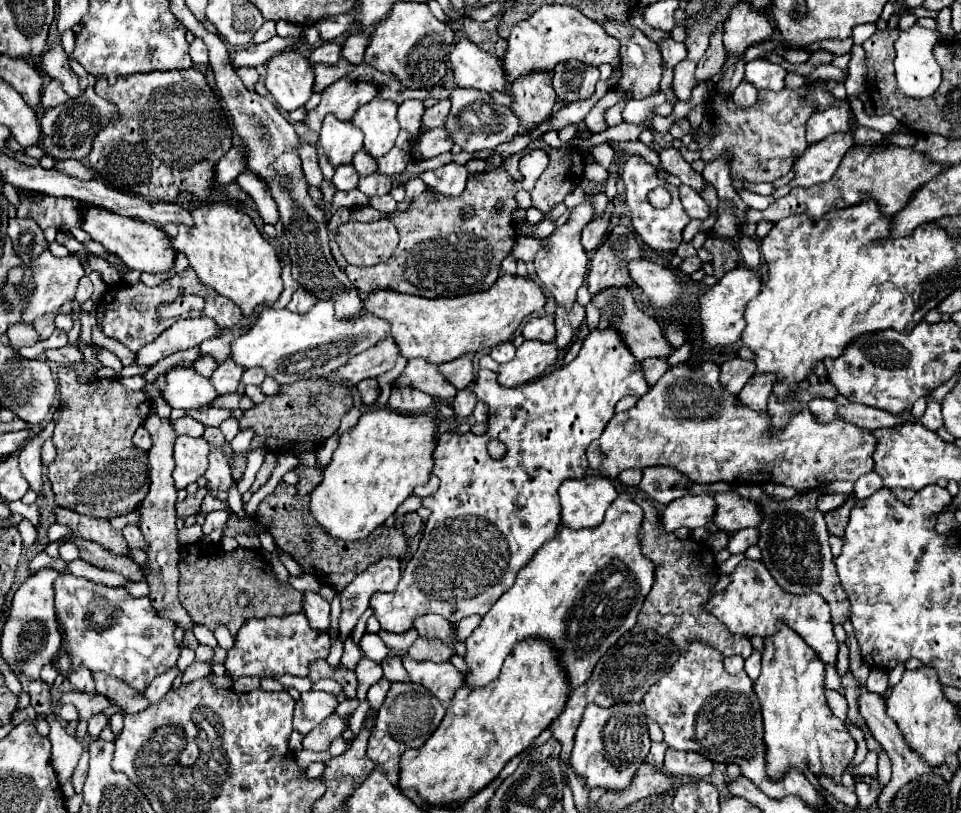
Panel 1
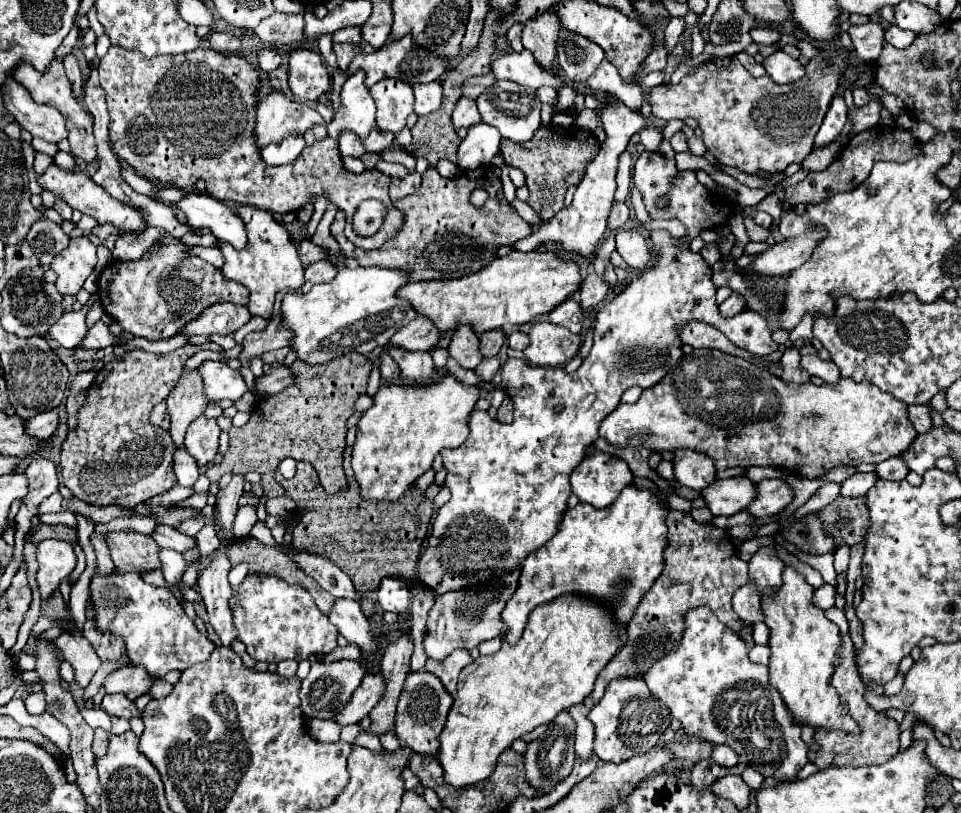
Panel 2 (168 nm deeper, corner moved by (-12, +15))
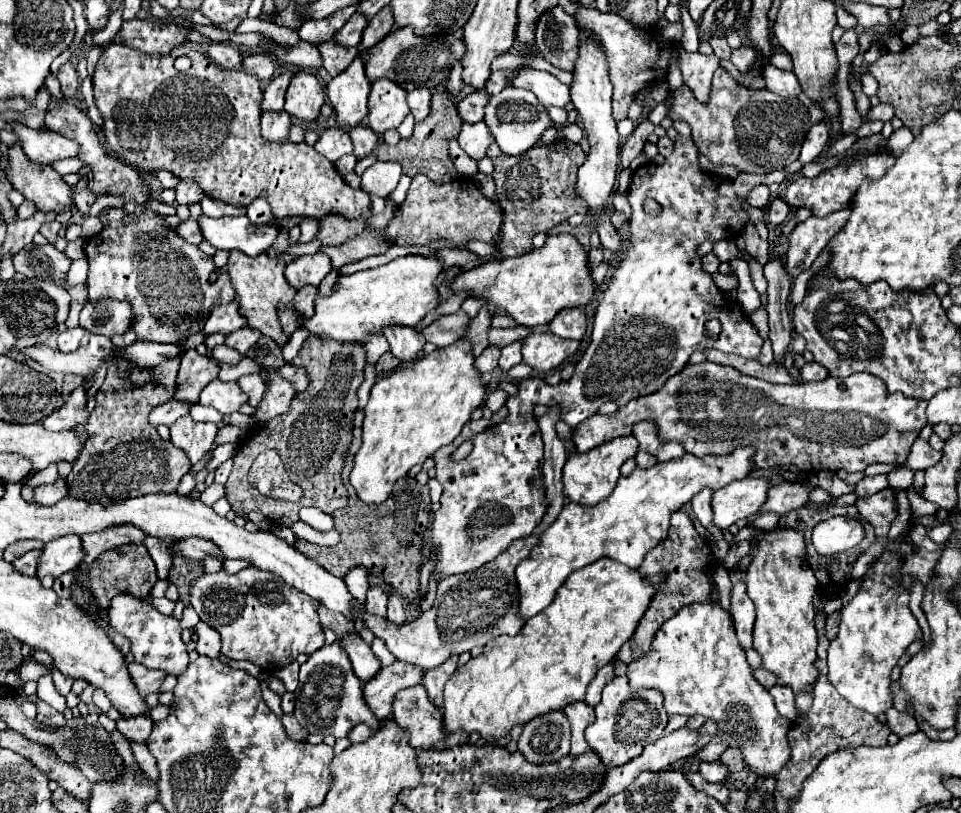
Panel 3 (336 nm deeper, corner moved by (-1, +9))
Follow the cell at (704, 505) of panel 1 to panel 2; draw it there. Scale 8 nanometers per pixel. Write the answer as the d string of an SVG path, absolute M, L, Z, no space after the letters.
M732 477L732 479L716 479L700 497L706 501L706 507L712 515L734 515L756 497L756 487L746 477Z

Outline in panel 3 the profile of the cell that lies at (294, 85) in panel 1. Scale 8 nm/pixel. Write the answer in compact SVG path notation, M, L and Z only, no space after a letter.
M297 73L287 89L285 111L301 121L315 121L319 117L325 91L315 75Z

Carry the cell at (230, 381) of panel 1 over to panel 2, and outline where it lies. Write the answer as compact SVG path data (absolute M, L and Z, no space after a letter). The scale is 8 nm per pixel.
M276 315L264 331L250 333L242 341L242 353L238 357L238 361L240 361L240 375L244 377L244 381L246 381L246 385L248 385L250 391L252 391L252 383L254 383L254 375L250 371L250 361L256 359L256 357L260 357L266 351L288 347L288 343L290 343L288 337L292 337L292 333L278 331L278 325L280 325L280 317Z

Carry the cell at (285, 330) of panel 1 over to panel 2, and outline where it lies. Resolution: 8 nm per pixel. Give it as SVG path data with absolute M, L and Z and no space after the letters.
M344 267L330 283L316 285L310 293L286 293L282 299L280 329L292 331L290 349L308 365L324 365L350 351L368 355L406 323L416 317L408 301L396 299L396 291L408 281L408 275L398 269L380 267Z

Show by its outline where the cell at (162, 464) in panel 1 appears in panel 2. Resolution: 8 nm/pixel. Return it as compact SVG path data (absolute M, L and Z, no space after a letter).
M190 371L180 377L174 391L166 399L168 415L170 415L170 437L176 449L184 449L184 433L188 425L204 415L208 399L202 391L202 381L196 371Z

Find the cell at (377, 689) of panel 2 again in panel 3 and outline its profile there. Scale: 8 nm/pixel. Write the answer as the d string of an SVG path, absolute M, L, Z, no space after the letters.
M395 661L389 667L383 667L377 677L373 677L369 683L363 685L363 695L371 711L375 713L377 719L385 719L391 713L393 699L397 691L405 687L413 687L421 683L421 675L425 669L413 667L409 663Z

